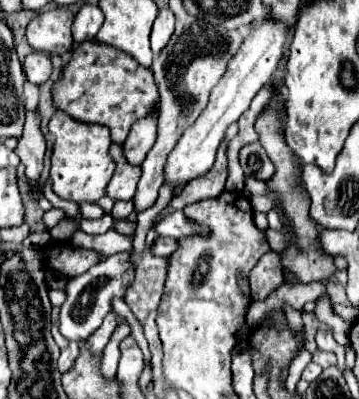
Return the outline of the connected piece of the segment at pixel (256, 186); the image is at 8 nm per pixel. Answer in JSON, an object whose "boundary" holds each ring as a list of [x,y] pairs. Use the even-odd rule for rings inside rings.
{"boundary":[[[247,176],[244,183],[253,195],[267,195],[270,193],[266,183],[254,176]]]}

